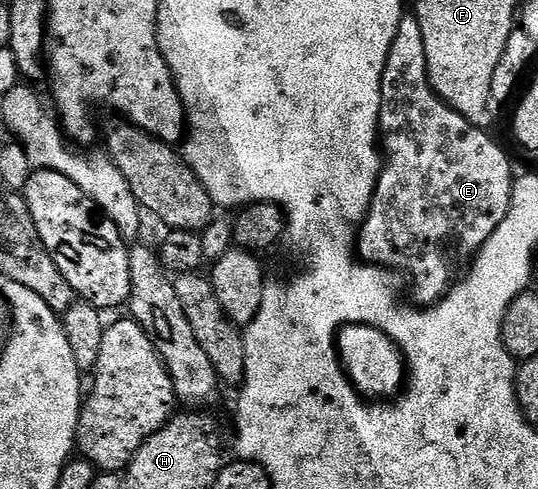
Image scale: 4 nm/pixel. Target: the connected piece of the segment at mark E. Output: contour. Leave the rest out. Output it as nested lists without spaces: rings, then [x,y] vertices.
[[[401,33],[397,35],[395,42],[392,43],[392,52],[388,55],[388,68],[384,70],[387,106],[385,106],[382,112],[382,131],[385,135],[386,162],[383,164],[380,180],[376,183],[376,196],[372,199],[372,208],[368,211],[368,217],[362,225],[362,236],[358,241],[359,248],[367,260],[373,261],[378,265],[389,265],[394,269],[403,269],[407,272],[410,276],[411,290],[412,287],[416,290],[417,301],[415,300],[415,302],[420,305],[431,305],[448,294],[449,286],[454,279],[454,276],[452,276],[452,246],[456,243],[457,249],[462,254],[469,254],[468,256],[471,256],[479,251],[482,245],[486,245],[486,241],[490,241],[494,229],[498,229],[498,225],[502,225],[506,213],[510,213],[512,208],[512,191],[518,186],[514,175],[512,179],[512,159],[508,156],[507,149],[490,132],[483,131],[480,128],[483,126],[477,125],[471,119],[467,119],[462,112],[444,102],[436,94],[428,73],[429,54],[430,47],[426,42],[425,36],[423,39],[420,35]]]

